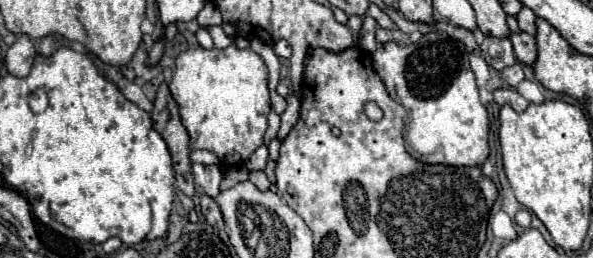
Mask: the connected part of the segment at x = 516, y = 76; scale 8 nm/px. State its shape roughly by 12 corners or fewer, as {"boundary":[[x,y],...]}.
{"boundary":[[519,63],[501,71],[511,87],[523,81],[521,65]]}

